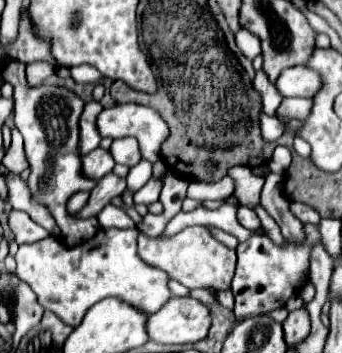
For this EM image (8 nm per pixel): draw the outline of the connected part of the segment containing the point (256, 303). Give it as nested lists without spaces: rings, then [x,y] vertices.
[[[305,224],[305,234],[307,240],[303,246],[287,244],[285,248],[279,248],[267,236],[251,236],[247,242],[241,242],[237,246],[237,270],[231,282],[237,318],[281,308],[285,300],[299,290],[301,278],[309,270],[311,246],[319,240],[319,228],[313,224]]]

